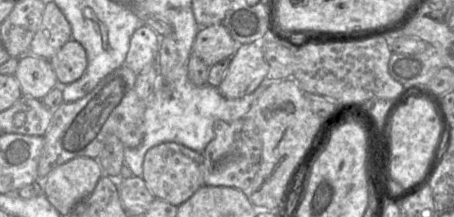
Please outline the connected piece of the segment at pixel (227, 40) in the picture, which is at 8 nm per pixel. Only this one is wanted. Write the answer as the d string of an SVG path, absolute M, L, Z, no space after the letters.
M219 23L200 27L192 46L192 54L211 67L221 60L230 59L238 47L239 44Z

